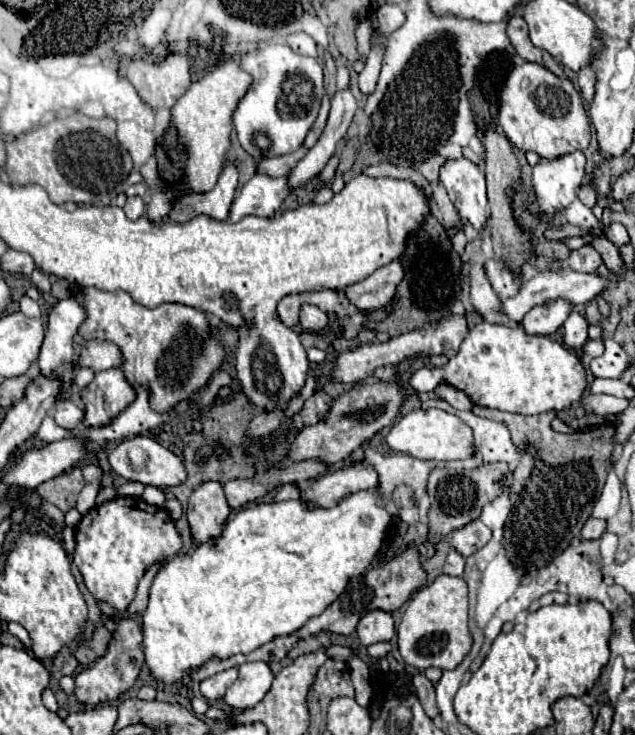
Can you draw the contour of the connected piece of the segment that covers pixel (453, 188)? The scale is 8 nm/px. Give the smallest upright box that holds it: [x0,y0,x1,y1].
[438,159,486,233]

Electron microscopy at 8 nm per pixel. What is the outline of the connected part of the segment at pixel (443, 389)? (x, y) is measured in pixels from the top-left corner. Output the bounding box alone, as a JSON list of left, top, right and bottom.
[436,385,474,409]

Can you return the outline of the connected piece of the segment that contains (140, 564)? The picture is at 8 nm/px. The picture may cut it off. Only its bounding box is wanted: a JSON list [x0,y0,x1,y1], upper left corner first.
[74,497,182,613]

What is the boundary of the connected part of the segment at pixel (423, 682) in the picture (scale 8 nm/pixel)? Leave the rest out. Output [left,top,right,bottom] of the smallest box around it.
[412,673,438,719]

